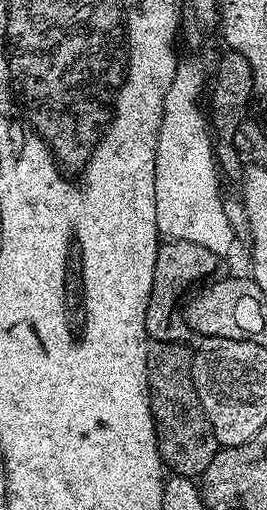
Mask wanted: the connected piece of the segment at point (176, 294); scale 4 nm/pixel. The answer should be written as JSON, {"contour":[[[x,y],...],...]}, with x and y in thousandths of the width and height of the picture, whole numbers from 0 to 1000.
{"contour":[[[629,471],[603,476],[592,506],[577,514],[577,553],[562,561],[562,592],[547,600],[539,633],[573,669],[670,675],[708,665],[700,659],[712,659],[712,645],[682,598],[738,559],[775,561],[798,549],[828,547],[846,533],[839,516],[816,498],[801,498],[801,490],[772,490],[772,482],[738,482],[715,471]]]}

